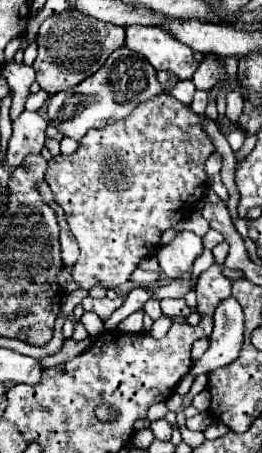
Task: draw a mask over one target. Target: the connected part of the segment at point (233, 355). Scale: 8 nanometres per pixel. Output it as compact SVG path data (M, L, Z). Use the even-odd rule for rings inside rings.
M227 298L225 302L221 302L215 310L213 320L215 326L209 336L211 340L209 350L197 362L193 362L191 368L193 376L209 374L221 366L235 362L241 352L245 322L243 322L243 310L239 302L235 298Z

